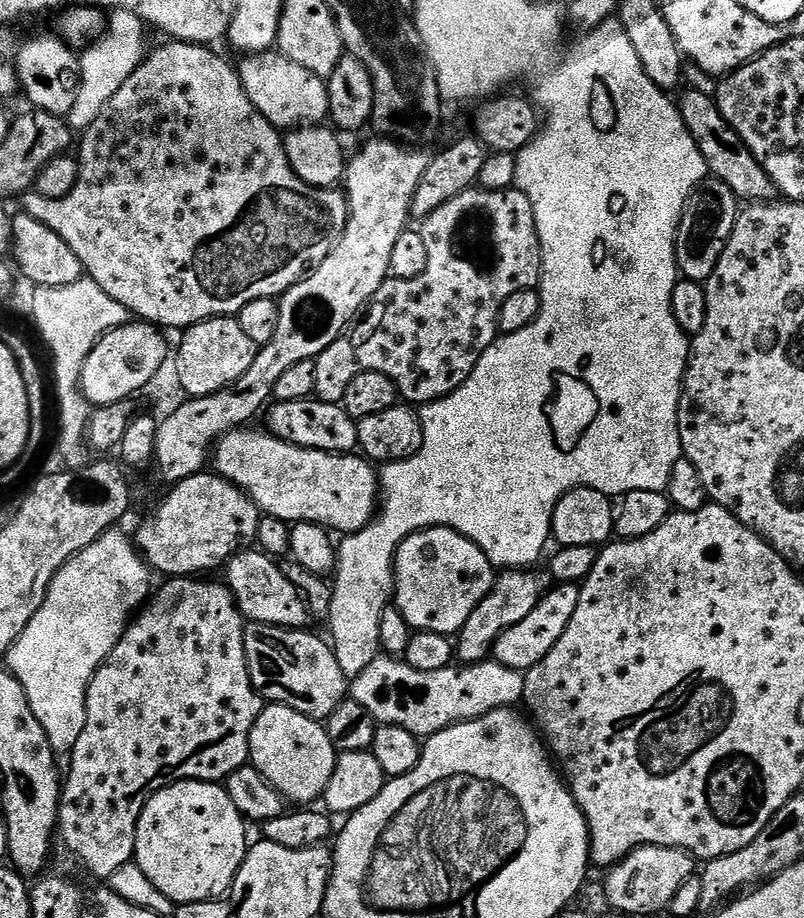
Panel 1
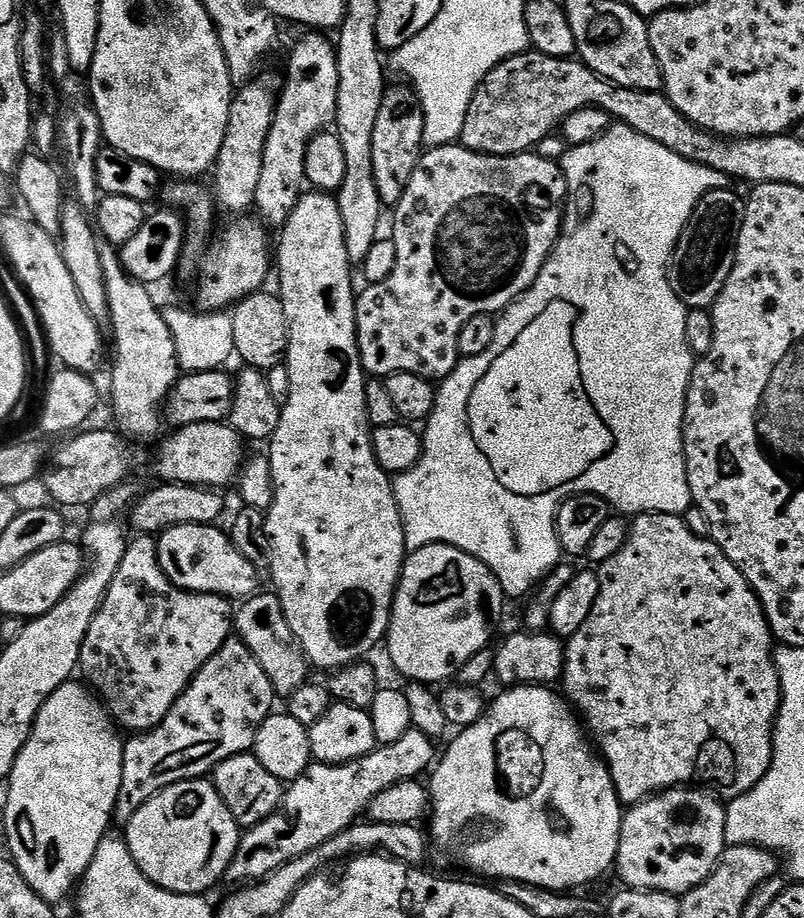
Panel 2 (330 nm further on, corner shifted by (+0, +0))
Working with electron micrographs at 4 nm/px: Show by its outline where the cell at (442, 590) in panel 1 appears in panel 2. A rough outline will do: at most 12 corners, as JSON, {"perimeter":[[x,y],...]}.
{"perimeter":[[449,544],[409,551],[386,649],[437,686],[483,652],[506,597]]}

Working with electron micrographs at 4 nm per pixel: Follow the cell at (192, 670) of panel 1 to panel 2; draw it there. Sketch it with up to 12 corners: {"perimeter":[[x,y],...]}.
{"perimeter":[[238,638],[124,740],[115,823],[253,751],[273,715]]}

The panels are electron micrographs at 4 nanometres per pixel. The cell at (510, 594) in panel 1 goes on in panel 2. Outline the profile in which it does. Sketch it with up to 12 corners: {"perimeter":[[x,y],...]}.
{"perimeter":[[412,727],[349,764],[313,763],[241,835],[227,883],[267,880],[437,763]]}

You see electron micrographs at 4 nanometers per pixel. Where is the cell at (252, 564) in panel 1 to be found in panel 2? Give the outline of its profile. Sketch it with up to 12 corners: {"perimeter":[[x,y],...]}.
{"perimeter":[[220,526],[159,533],[166,578],[185,592],[240,602],[261,569]]}

